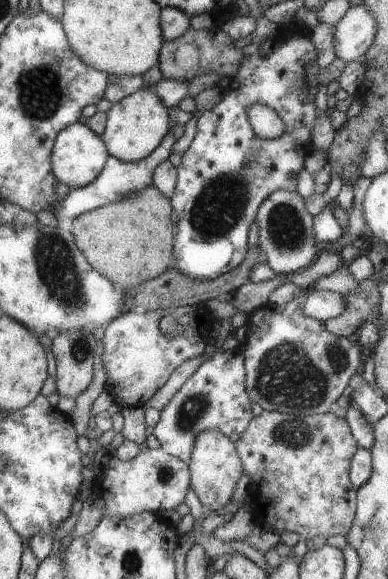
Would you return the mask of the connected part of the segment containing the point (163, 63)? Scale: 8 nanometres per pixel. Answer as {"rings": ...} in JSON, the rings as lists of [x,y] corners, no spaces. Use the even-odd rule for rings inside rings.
{"rings":[[[189,27],[180,37],[163,40],[158,52],[157,66],[161,77],[167,80],[190,82],[194,76],[208,73],[231,79],[243,57],[240,49],[232,49],[232,41],[222,31],[195,31]]]}

